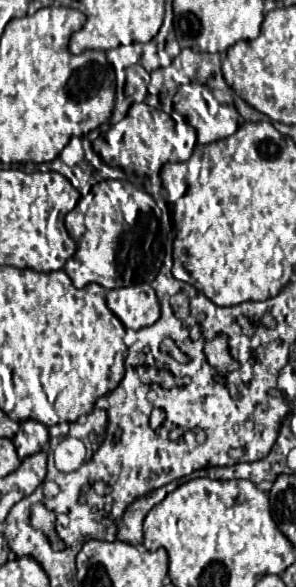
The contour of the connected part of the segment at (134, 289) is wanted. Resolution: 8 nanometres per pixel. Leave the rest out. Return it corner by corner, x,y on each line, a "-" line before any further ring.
148,283
108,291
106,303
126,329
142,329
160,319
160,303

